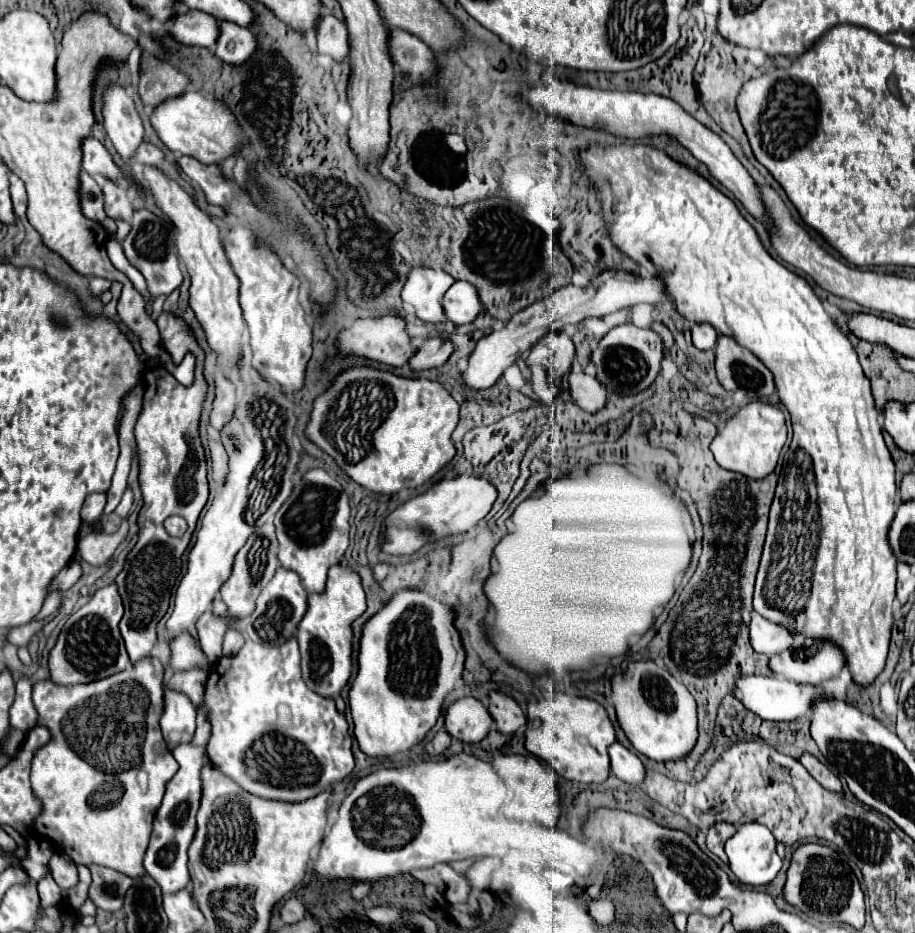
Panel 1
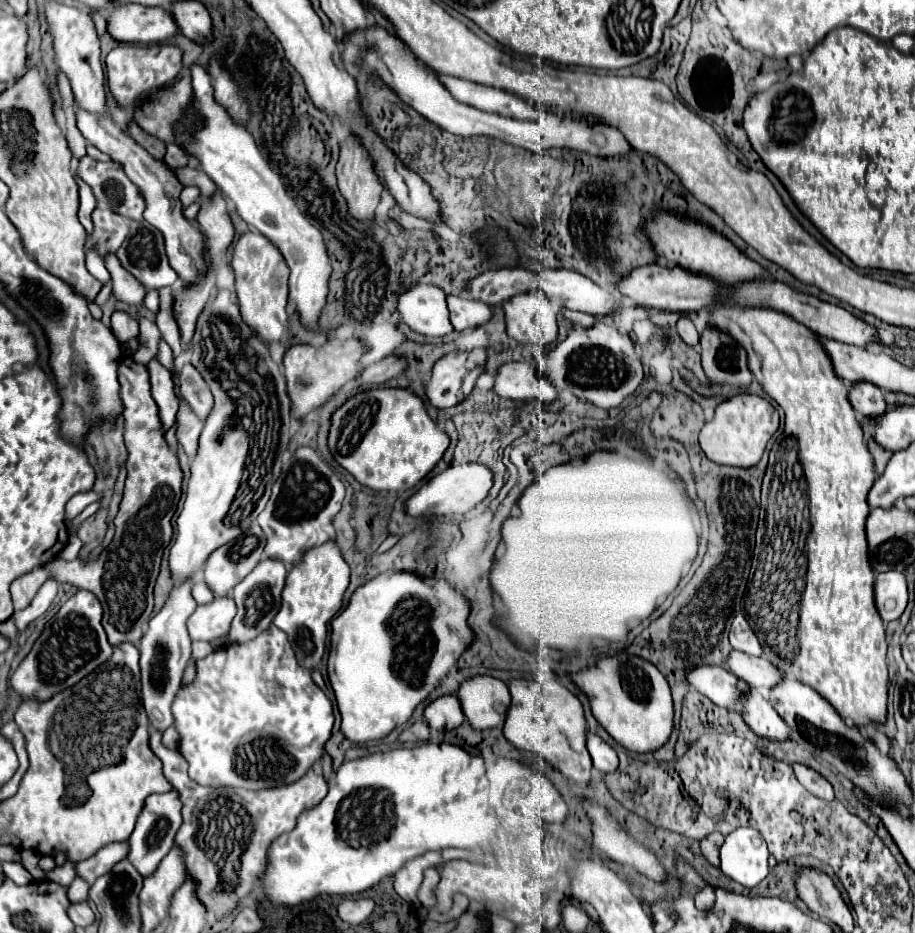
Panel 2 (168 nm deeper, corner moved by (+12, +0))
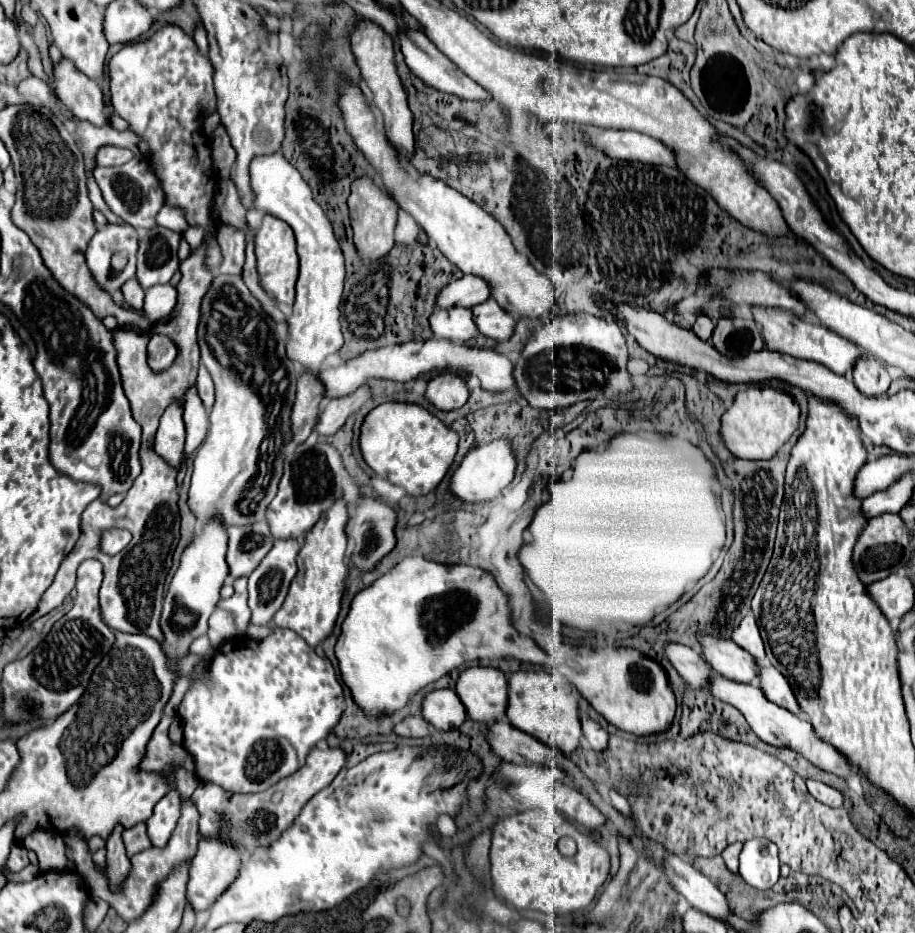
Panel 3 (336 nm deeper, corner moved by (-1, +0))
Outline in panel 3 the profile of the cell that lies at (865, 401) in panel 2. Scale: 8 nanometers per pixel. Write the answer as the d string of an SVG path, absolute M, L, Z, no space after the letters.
M871 357L861 359L861 363L857 363L857 367L853 369L853 381L855 387L867 397L881 397L891 385L891 377L885 365Z

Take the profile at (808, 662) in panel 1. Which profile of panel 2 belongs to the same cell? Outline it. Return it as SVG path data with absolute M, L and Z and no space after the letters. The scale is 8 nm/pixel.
M730 651L726 667L752 689L768 691L780 681L780 673L772 663L768 663L764 657L752 657L742 651Z

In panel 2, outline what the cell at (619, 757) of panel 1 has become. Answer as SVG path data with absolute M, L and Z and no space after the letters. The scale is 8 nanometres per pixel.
M588 733L586 735L586 747L588 747L588 753L590 753L592 763L594 763L596 769L600 769L600 771L614 771L618 767L616 751L608 743L604 743L598 735Z

